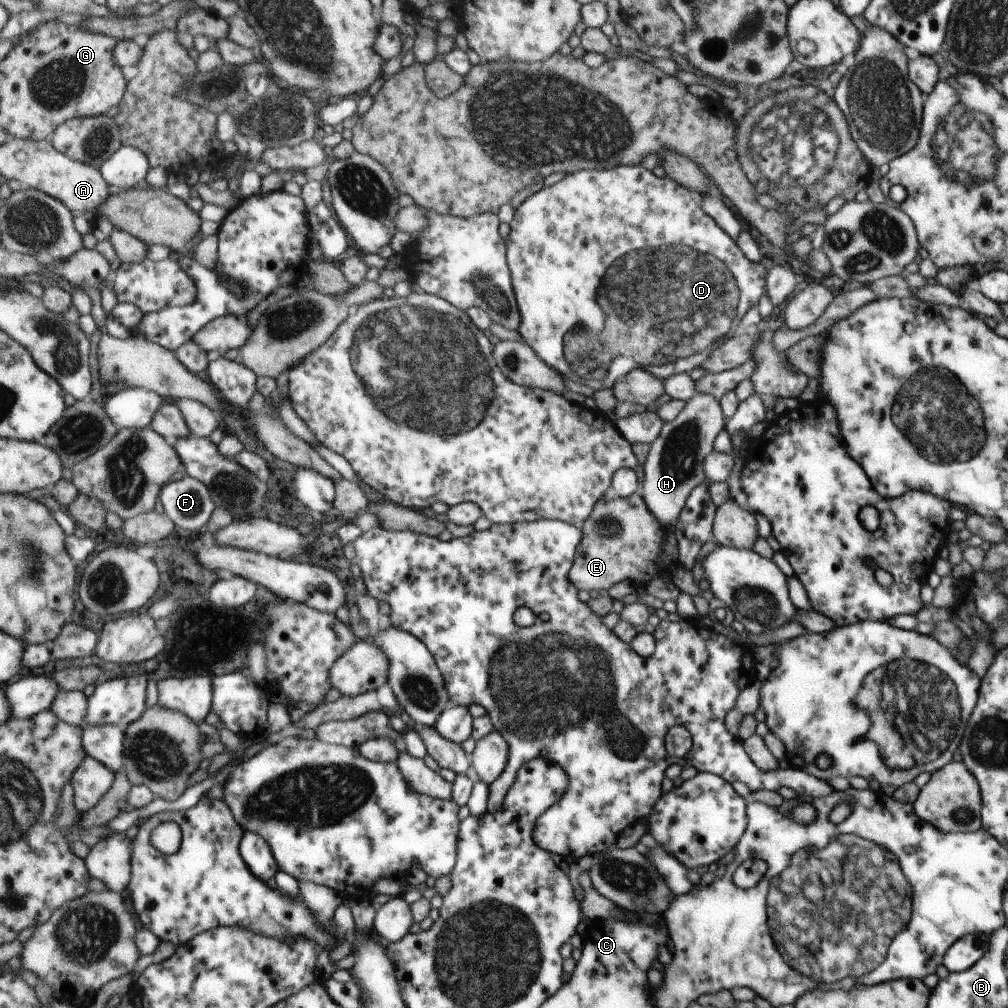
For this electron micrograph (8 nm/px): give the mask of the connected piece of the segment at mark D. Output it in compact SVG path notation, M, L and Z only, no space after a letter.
M617 165L605 170L581 170L581 172L567 174L559 182L541 188L521 202L514 210L513 218L508 225L505 260L507 260L514 299L519 311L519 326L516 331L521 340L561 377L575 380L575 374L573 374L575 372L578 376L587 376L586 380L583 380L585 384L589 384L589 377L597 380L597 388L604 388L601 390L611 388L619 378L623 378L627 372L631 372L638 366L659 380L679 373L690 373L693 368L701 371L701 364L709 358L717 346L721 346L725 340L733 336L745 312L751 306L756 306L758 300L764 295L765 276L768 270L763 268L761 263L751 262L745 258L734 238L721 229L708 213L704 212L691 191L667 176L653 175L650 170L645 170L640 165Z

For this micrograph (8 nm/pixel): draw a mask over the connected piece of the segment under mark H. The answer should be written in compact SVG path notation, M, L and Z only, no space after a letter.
M694 393L673 420L662 423L659 436L650 442L642 465L643 480L639 488L640 496L659 524L675 524L687 496L705 479L704 459L711 454L711 442L721 432L721 428L723 414L711 394Z

